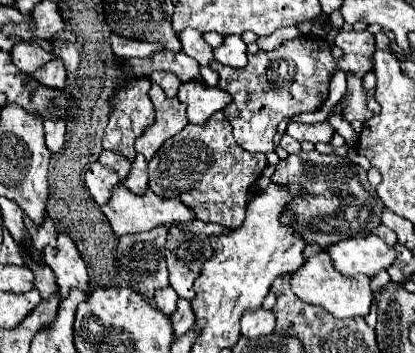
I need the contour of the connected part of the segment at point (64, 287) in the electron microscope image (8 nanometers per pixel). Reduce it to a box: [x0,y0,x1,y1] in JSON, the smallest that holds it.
[43,233,89,297]

